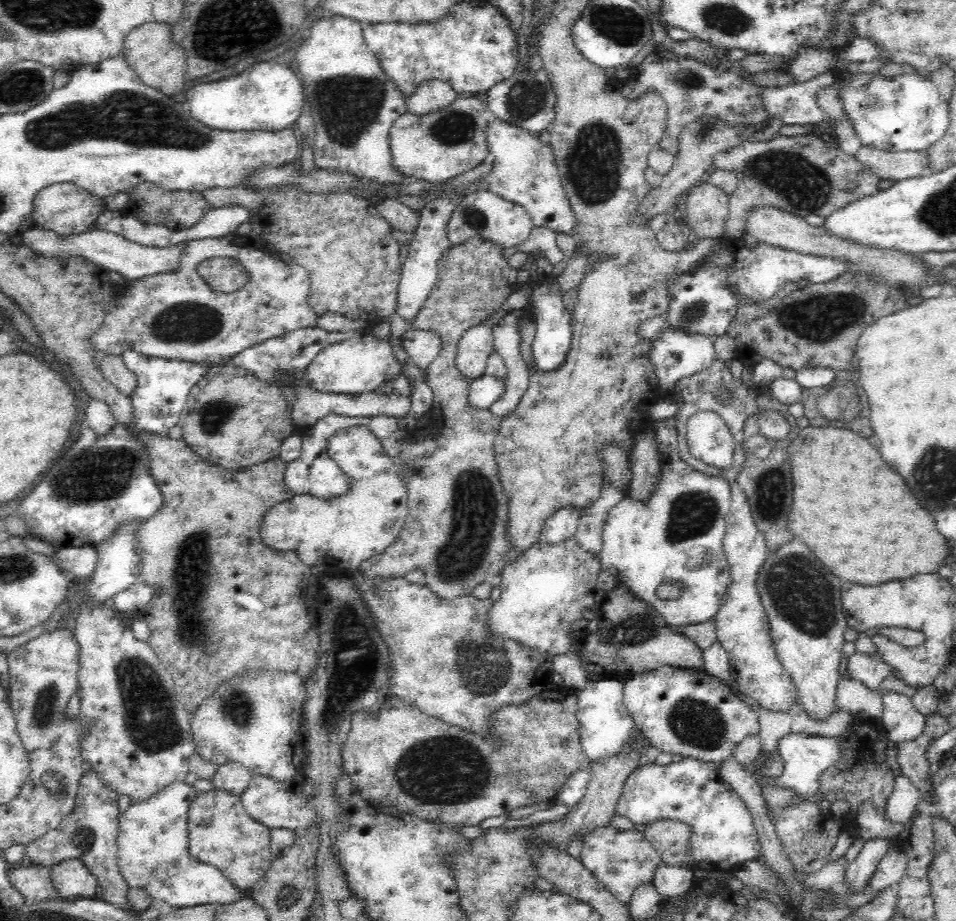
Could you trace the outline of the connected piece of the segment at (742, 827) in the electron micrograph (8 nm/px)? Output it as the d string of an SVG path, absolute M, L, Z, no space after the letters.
M684 757L680 762L672 762L666 766L654 763L637 767L630 772L623 784L616 814L630 818L634 825L647 825L662 819L687 824L691 828L688 857L693 860L695 866L706 871L730 873L734 865L761 857L761 844L747 804L739 798L728 783L720 779L719 774L716 774L718 766L720 763L717 762L704 762L700 759Z

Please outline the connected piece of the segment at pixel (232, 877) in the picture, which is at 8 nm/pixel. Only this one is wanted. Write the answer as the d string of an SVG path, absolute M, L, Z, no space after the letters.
M215 787L199 793L188 806L188 853L200 862L210 863L222 871L235 887L250 890L270 868L270 829L252 818L244 810L241 798Z

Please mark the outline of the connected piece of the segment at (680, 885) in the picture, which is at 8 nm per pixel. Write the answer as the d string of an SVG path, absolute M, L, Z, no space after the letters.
M660 863L651 882L657 888L660 897L677 897L686 894L691 885L696 882L693 872L678 865L664 865Z

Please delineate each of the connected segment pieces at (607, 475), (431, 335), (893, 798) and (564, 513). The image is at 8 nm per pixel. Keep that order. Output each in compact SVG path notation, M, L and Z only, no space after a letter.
M606 445L600 450L600 461L604 466L604 485L615 482L619 488L628 488L632 478L629 465L628 453L616 445Z
M410 328L401 336L404 350L419 369L427 369L441 351L440 335L433 330L416 330Z
M902 772L894 774L894 787L882 816L886 821L904 826L913 817L921 794Z
M562 506L545 520L538 540L549 545L559 545L572 539L580 520L578 506Z

